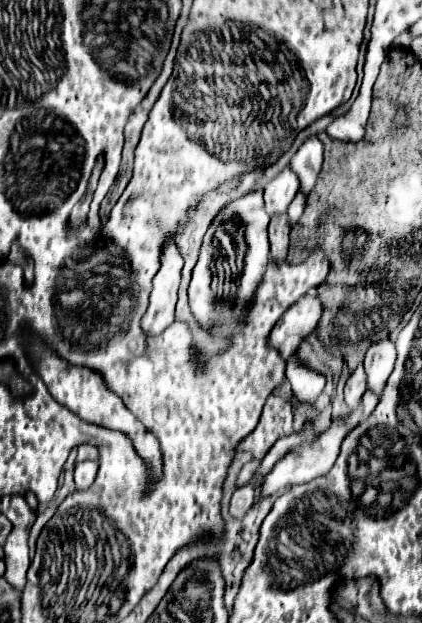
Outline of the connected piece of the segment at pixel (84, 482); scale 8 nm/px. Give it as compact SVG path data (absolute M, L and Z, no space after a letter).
M83 461L75 465L75 485L77 489L87 489L91 487L93 479L97 473L97 463L95 461Z

